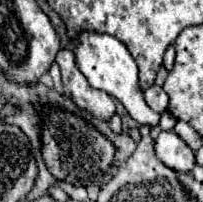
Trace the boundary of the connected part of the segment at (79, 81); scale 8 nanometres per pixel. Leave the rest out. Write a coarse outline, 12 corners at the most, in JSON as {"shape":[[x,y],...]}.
{"shape":[[59,51],[63,85],[75,103],[109,121],[115,101],[89,85],[73,51]]}

